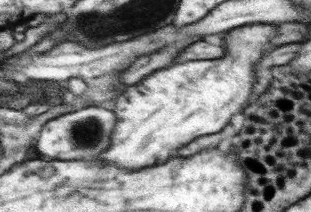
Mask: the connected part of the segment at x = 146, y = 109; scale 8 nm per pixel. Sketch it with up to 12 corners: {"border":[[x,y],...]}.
{"border":[[277,30],[223,36],[223,58],[127,86],[101,160],[163,164],[251,98]]}

